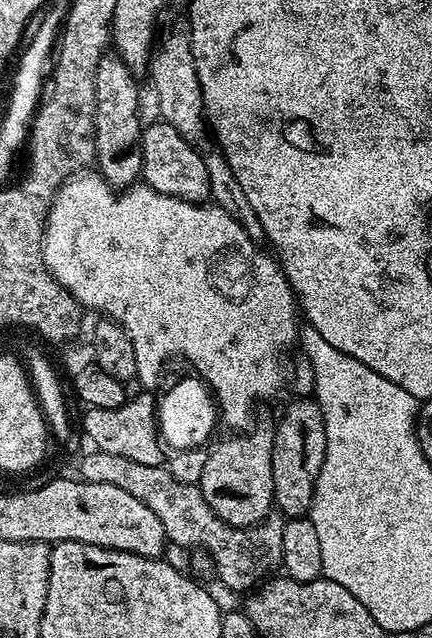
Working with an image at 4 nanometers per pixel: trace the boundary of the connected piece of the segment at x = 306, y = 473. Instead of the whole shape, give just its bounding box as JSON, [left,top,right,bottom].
[273,398,325,518]

